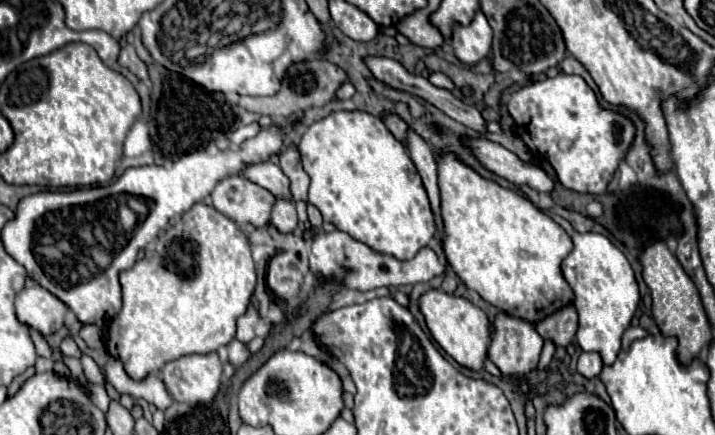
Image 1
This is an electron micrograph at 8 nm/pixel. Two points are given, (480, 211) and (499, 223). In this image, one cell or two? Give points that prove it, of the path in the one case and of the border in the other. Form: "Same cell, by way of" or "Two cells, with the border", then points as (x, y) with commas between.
Same cell, by way of (490, 217)

